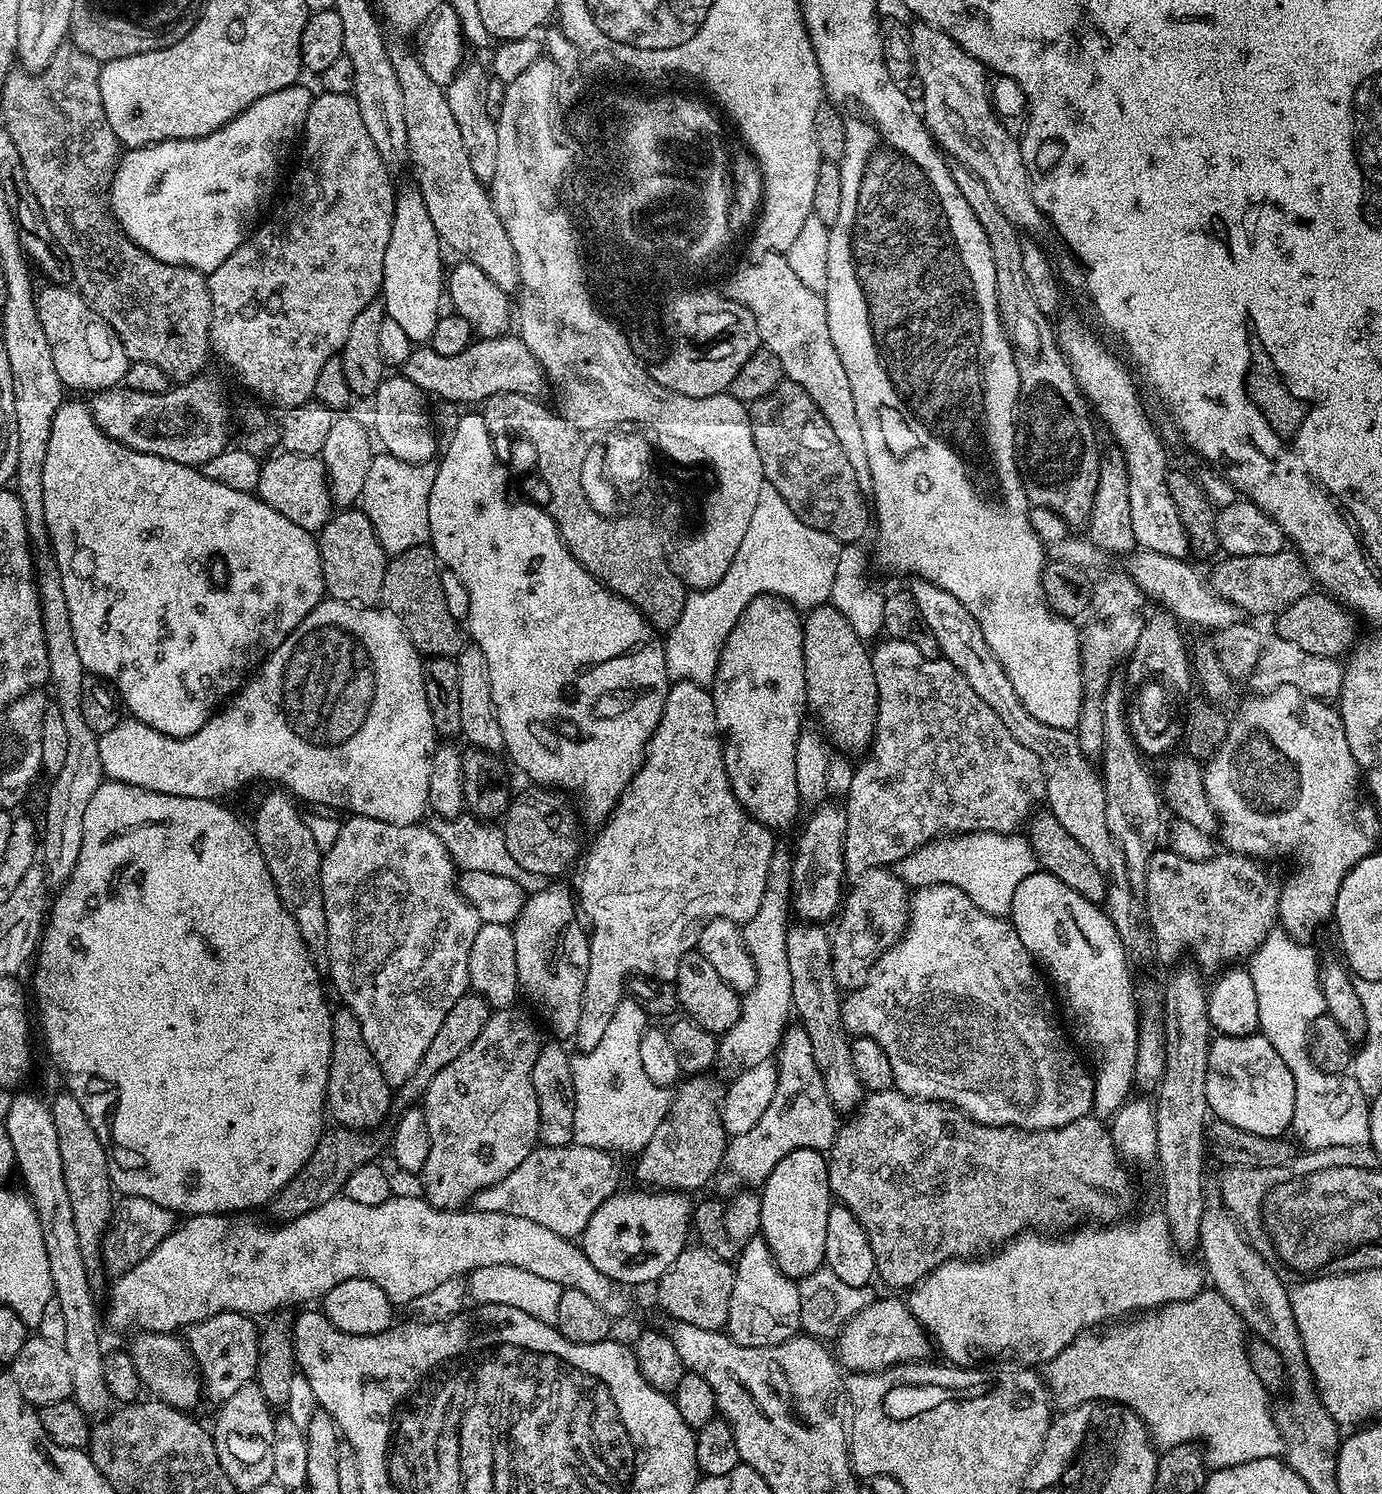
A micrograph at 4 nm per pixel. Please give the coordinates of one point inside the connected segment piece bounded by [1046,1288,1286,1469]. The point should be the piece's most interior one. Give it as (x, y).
(1186, 1367)

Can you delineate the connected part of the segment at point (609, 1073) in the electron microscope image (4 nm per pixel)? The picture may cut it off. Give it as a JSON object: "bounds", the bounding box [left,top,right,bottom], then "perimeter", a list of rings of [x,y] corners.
{"bounds":[573,998,674,1154],"perimeter":[[[624,998],[620,1001],[619,1015],[606,1030],[598,1046],[573,1057],[575,1143],[615,1150],[617,1153],[640,1154],[668,1116],[674,1103],[673,1097],[668,1097],[669,1089],[659,1088],[650,1082],[650,1078],[646,1078],[646,1070],[642,1070],[640,1040],[644,1036],[645,1027],[644,1009],[635,1000]]]}

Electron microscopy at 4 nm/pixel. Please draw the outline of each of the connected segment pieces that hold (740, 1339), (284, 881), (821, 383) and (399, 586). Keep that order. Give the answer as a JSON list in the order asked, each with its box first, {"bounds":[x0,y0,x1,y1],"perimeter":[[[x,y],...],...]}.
[{"bounds":[727,1239,801,1346],"perimeter":[[[763,1239],[751,1240],[739,1249],[734,1261],[727,1335],[742,1346],[781,1344],[801,1335],[800,1285],[780,1269]]]},{"bounds":[254,800,328,933],"perimeter":[[[288,800],[277,804],[264,804],[254,823],[254,835],[264,855],[266,866],[270,870],[284,907],[296,917],[300,931],[323,933],[328,926],[324,911],[324,889],[321,883],[322,849],[317,833],[311,823],[304,821],[304,816]]]},{"bounds":[735,254,869,474],"perimeter":[[[768,254],[761,260],[764,260],[761,264],[745,263],[745,269],[735,282],[735,296],[744,300],[748,309],[754,314],[763,347],[774,353],[782,362],[785,377],[791,383],[802,386],[802,390],[806,390],[806,394],[810,394],[810,398],[814,398],[818,410],[822,410],[826,422],[830,422],[830,430],[834,430],[834,438],[838,438],[838,446],[842,446],[850,466],[854,466],[857,474],[867,473],[869,469],[866,441],[862,438],[862,426],[858,422],[854,390],[851,389],[846,366],[842,364],[842,358],[838,356],[838,350],[834,348],[834,342],[831,341],[828,305],[825,297],[819,292],[810,290],[810,286],[804,285],[798,279],[798,274],[794,274],[794,270],[790,268],[787,255]]]},{"bounds":[392,546,466,658],"perimeter":[[[421,546],[411,548],[405,552],[399,553],[398,560],[401,560],[400,573],[396,576],[396,581],[392,584],[392,600],[396,603],[395,611],[397,613],[408,611],[414,615],[420,616],[421,624],[416,624],[410,628],[410,635],[421,653],[431,655],[436,658],[452,658],[464,651],[466,641],[464,641],[464,632],[460,629],[460,624],[456,621],[456,616],[452,613],[452,608],[448,605],[448,596],[444,593],[444,584],[440,581],[440,572],[436,569],[438,557],[435,547]]]}]

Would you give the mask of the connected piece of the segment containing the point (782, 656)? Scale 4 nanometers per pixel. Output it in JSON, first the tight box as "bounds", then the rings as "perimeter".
{"bounds":[711,596,808,830],"perimeter":[[[759,596],[754,598],[754,602],[740,616],[737,624],[731,625],[728,641],[724,643],[724,650],[720,655],[720,669],[716,672],[716,678],[711,685],[712,701],[716,704],[716,721],[722,733],[722,743],[724,745],[724,765],[728,771],[728,781],[732,784],[734,794],[738,802],[751,814],[756,817],[761,824],[767,824],[773,830],[784,828],[787,824],[792,824],[796,820],[796,815],[800,812],[802,797],[800,794],[800,783],[796,777],[796,747],[800,741],[800,733],[806,716],[806,697],[808,687],[806,686],[806,670],[804,669],[804,625],[801,613],[795,604],[789,600],[783,600],[780,596]]]}

